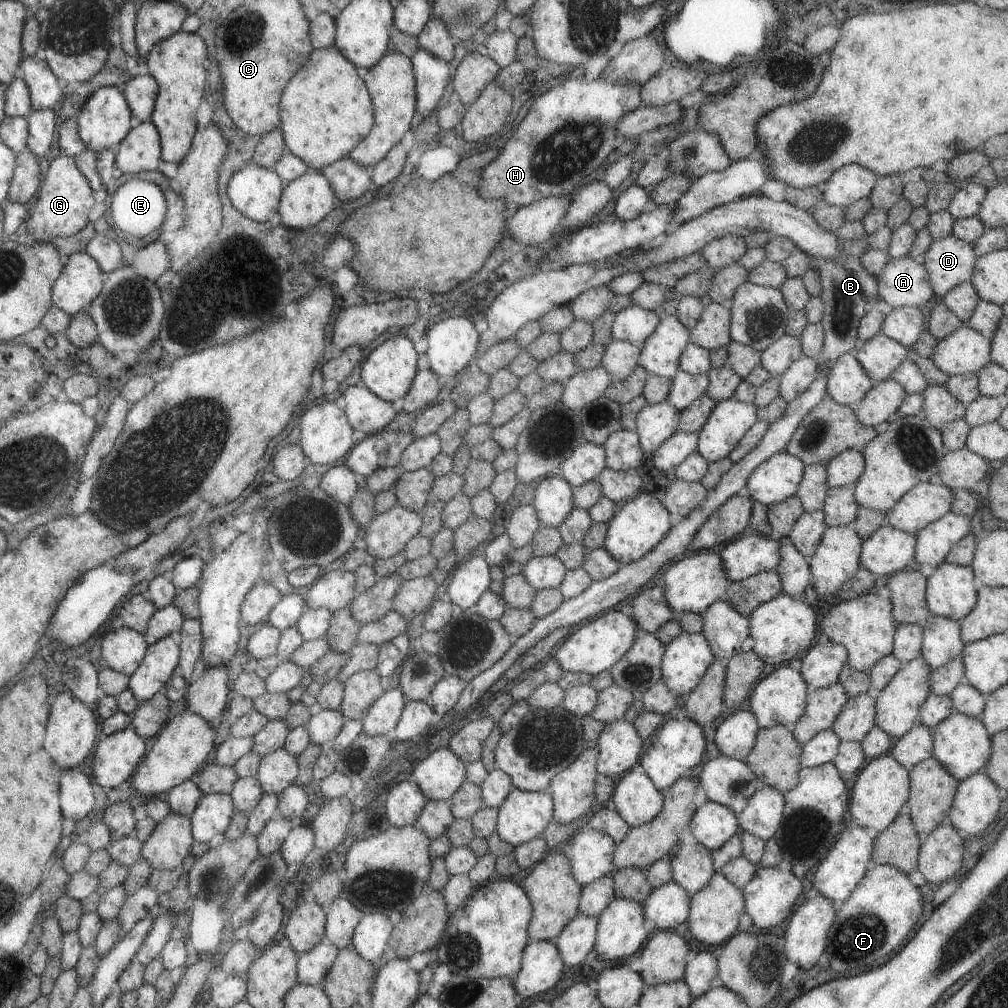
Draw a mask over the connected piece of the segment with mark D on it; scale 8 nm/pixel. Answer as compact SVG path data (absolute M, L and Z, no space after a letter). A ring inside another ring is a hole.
M950 234L933 239L923 253L923 268L936 298L942 297L956 284L970 280L976 254L972 245Z

